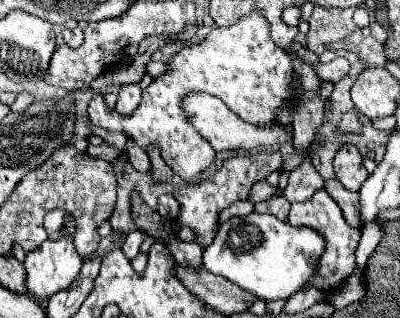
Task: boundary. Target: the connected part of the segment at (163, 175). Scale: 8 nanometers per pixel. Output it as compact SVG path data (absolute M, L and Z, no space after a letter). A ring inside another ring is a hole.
M152 143L152 145L148 145L148 149L146 149L146 153L148 153L148 157L150 157L150 163L152 163L153 167L153 178L161 183L169 183L173 177L173 171L166 165L164 160L160 155L160 151L156 143Z

